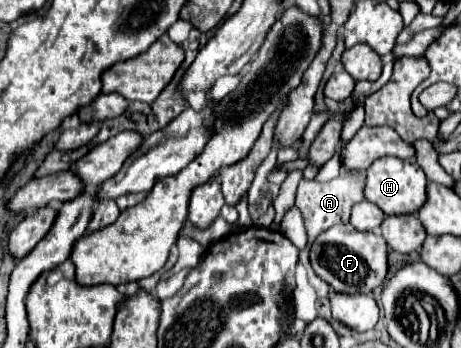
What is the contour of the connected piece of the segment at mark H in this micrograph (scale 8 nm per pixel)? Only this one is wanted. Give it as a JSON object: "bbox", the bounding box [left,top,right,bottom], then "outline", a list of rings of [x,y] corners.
{"bbox":[364,156,426,216],"outline":[[[384,156],[382,160],[374,160],[366,170],[366,186],[364,196],[368,202],[376,204],[386,216],[390,214],[414,214],[426,202],[426,176],[416,162],[400,160],[394,156]]]}

